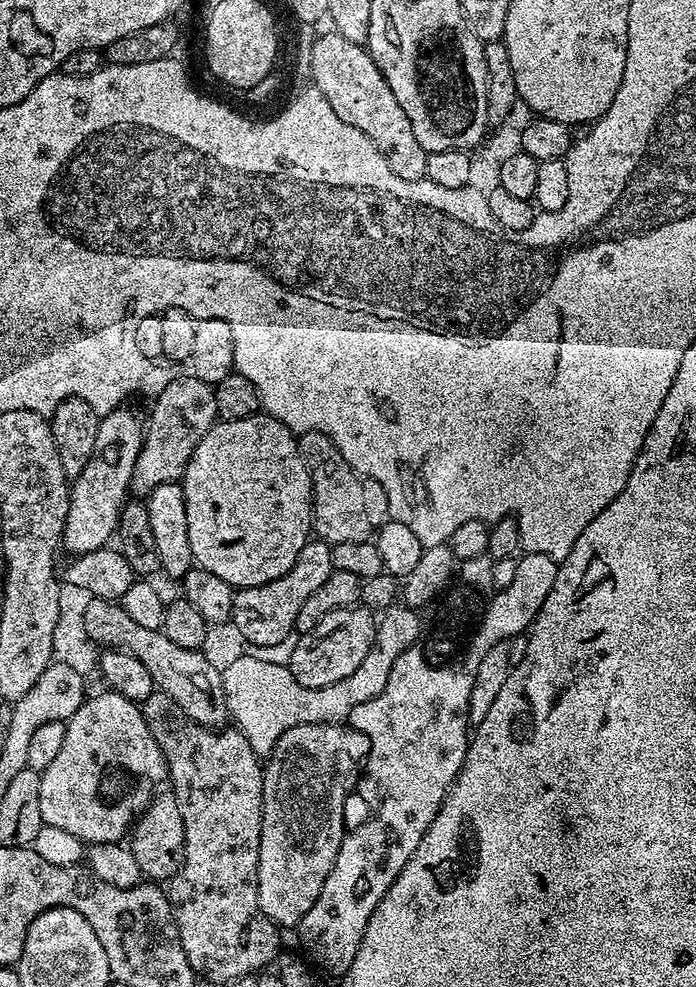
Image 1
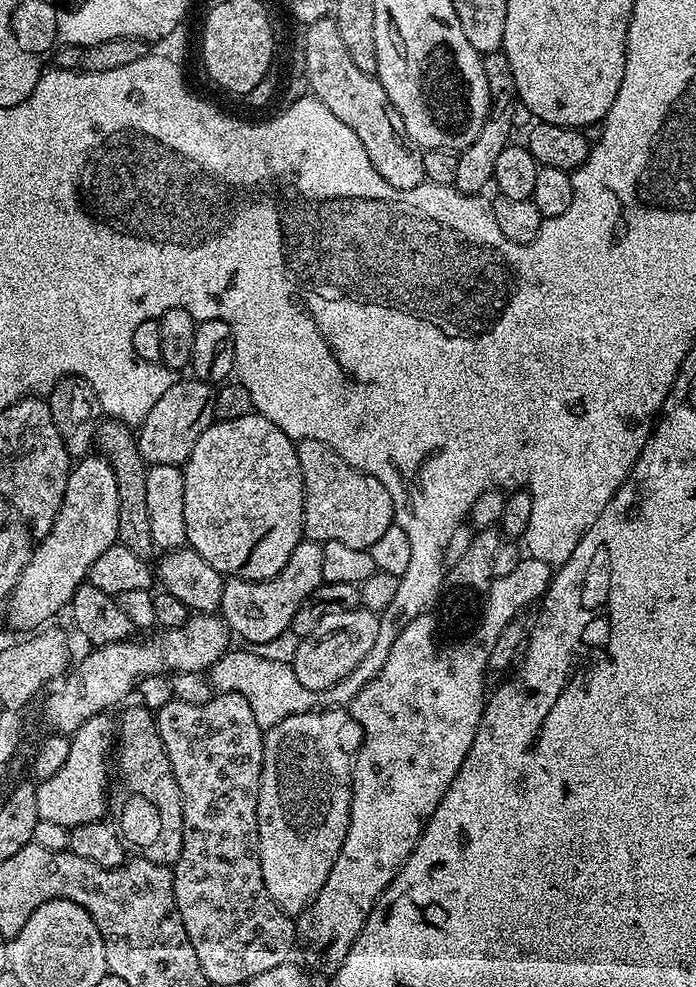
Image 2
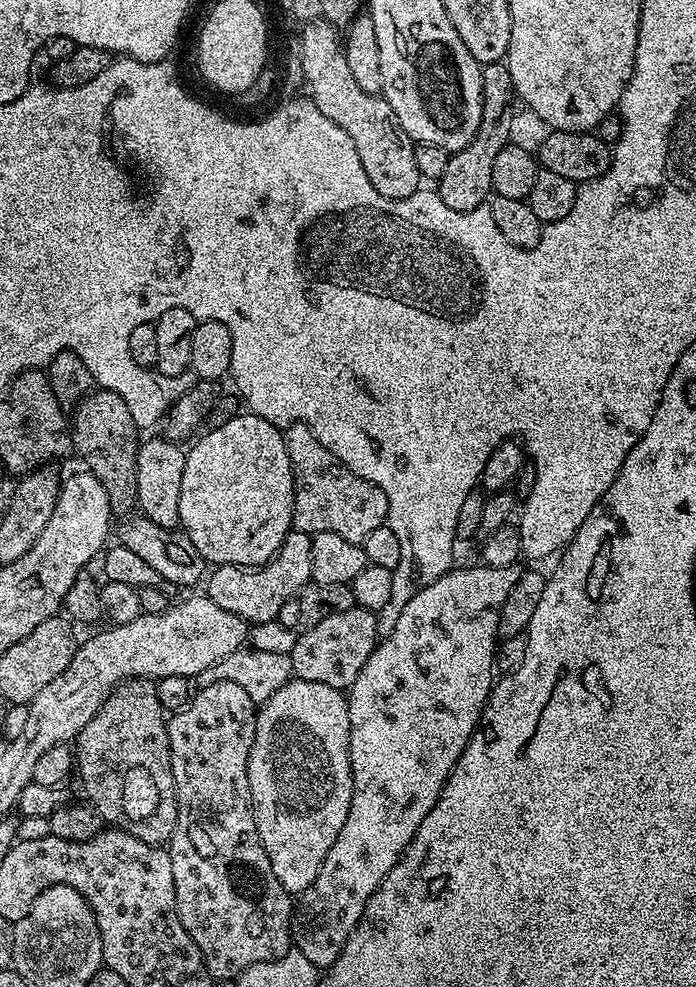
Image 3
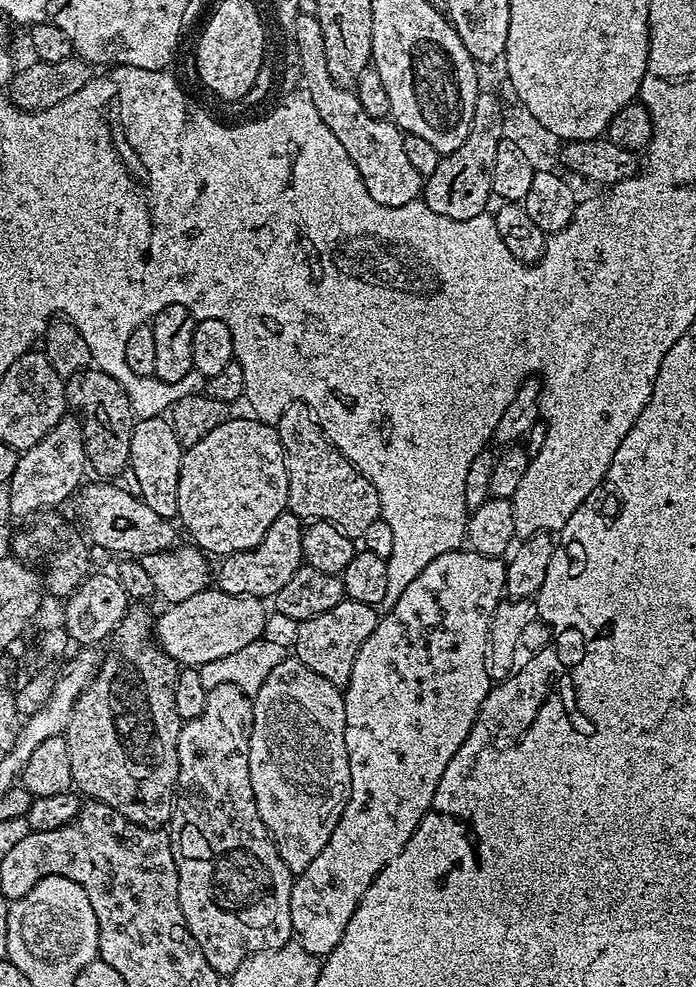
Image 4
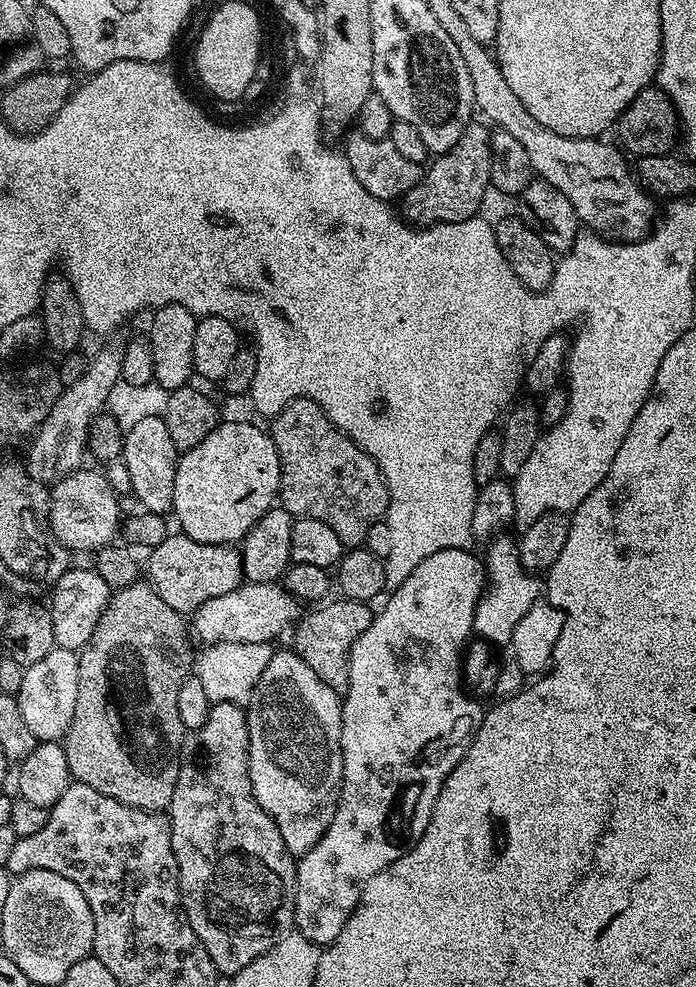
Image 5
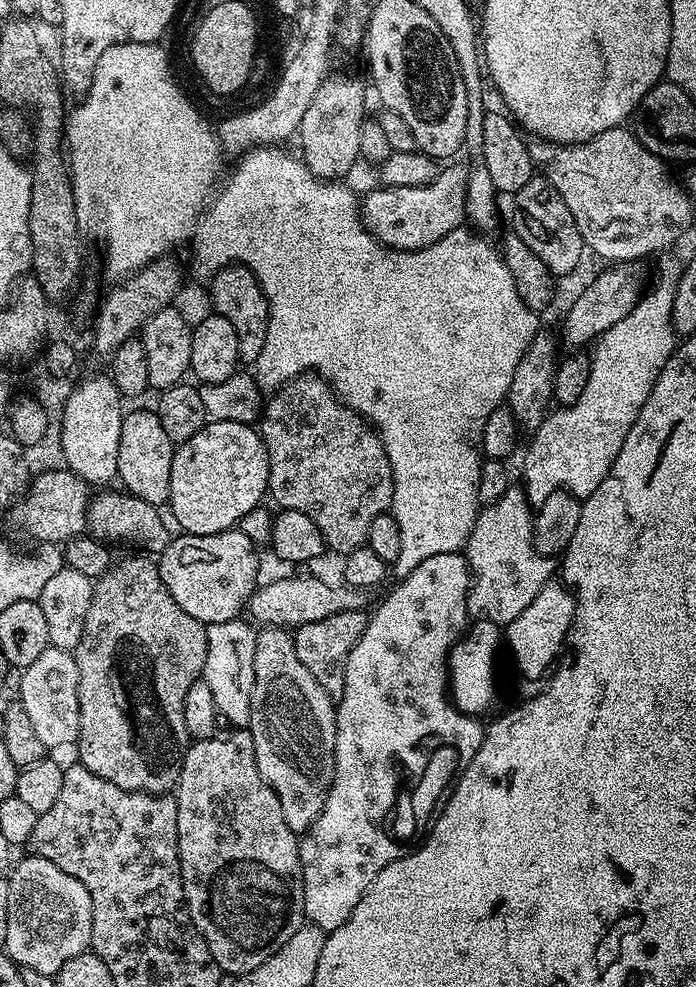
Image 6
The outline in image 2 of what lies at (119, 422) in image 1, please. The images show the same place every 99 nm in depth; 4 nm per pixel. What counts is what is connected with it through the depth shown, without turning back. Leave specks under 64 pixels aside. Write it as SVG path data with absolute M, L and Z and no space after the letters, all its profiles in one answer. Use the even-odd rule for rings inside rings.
M89 454L79 461L68 473L66 494L62 506L58 510L58 518L54 518L54 526L50 534L46 534L32 549L30 562L26 562L26 570L18 578L11 596L6 601L8 620L16 628L36 630L47 625L51 616L67 609L72 603L78 586L85 583L88 571L94 561L107 550L111 544L117 543L118 534L118 478L107 460L99 454Z

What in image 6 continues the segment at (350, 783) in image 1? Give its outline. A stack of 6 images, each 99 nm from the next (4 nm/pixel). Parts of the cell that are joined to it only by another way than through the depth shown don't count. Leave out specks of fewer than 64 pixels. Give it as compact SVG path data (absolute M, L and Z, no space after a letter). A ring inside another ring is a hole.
M264 626L256 633L254 690L247 729L254 738L258 774L278 794L286 826L303 834L322 812L334 778L336 704L302 666L292 637L283 626Z

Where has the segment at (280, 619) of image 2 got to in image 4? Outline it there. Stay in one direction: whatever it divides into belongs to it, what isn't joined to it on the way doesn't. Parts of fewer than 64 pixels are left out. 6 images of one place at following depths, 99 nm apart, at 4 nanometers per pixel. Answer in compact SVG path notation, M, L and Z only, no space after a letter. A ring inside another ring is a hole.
M285 511L278 514L274 526L266 530L266 538L258 542L245 552L230 554L219 561L220 572L215 573L214 584L220 591L230 596L255 596L257 598L274 598L290 578L294 578L294 570L298 570L304 563L302 554L302 534L305 525L300 517L294 513Z

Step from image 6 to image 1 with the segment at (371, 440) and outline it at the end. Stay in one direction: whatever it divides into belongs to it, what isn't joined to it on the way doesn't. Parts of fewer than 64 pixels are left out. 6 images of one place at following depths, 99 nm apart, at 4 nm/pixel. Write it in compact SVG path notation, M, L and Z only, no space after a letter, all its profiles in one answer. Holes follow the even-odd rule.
M301 432L298 443L312 479L312 530L315 539L325 540L330 545L372 540L377 530L390 519L386 490L382 490L378 482L354 471L326 434Z

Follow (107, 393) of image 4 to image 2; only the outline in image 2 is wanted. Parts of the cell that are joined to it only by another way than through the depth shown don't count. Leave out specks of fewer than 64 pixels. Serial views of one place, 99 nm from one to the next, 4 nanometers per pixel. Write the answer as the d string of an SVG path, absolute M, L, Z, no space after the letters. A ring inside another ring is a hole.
M101 419L94 444L99 455L107 460L108 465L114 470L114 476L118 478L118 543L126 546L126 550L134 554L145 558L151 557L154 545L150 538L150 513L146 510L146 474L149 465L145 464L140 456L133 429L121 420Z

